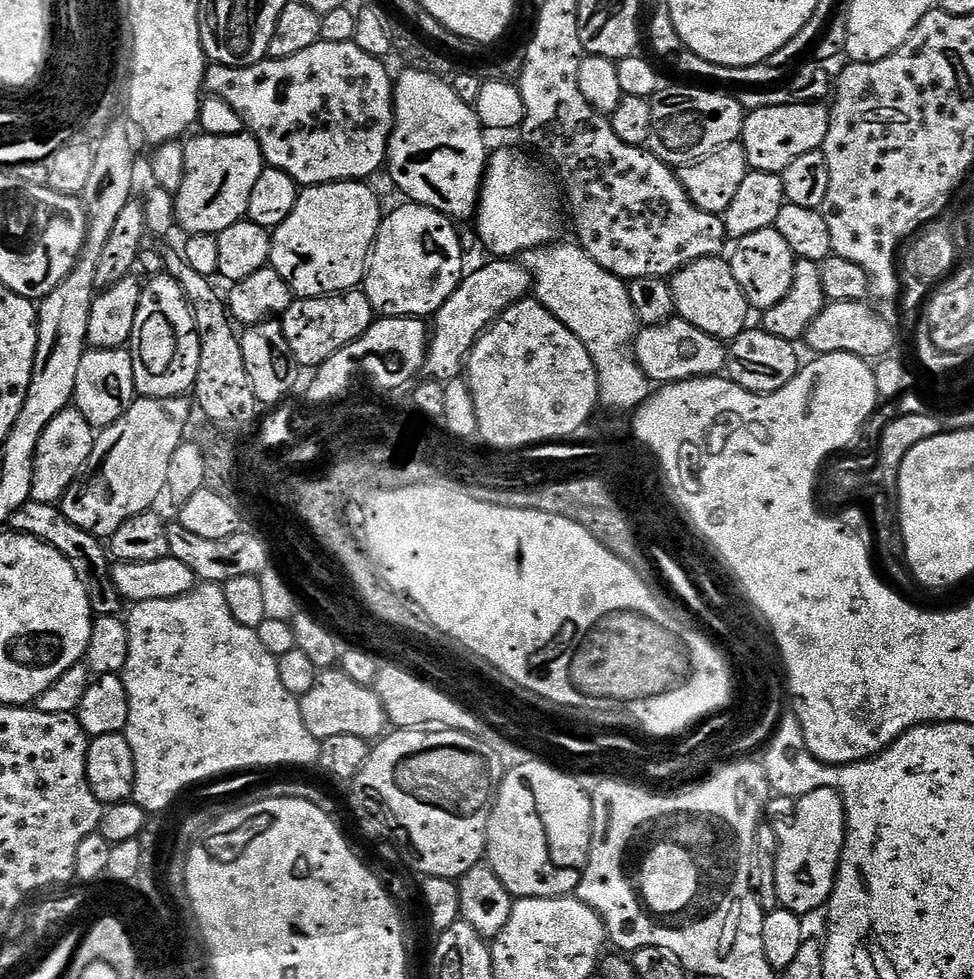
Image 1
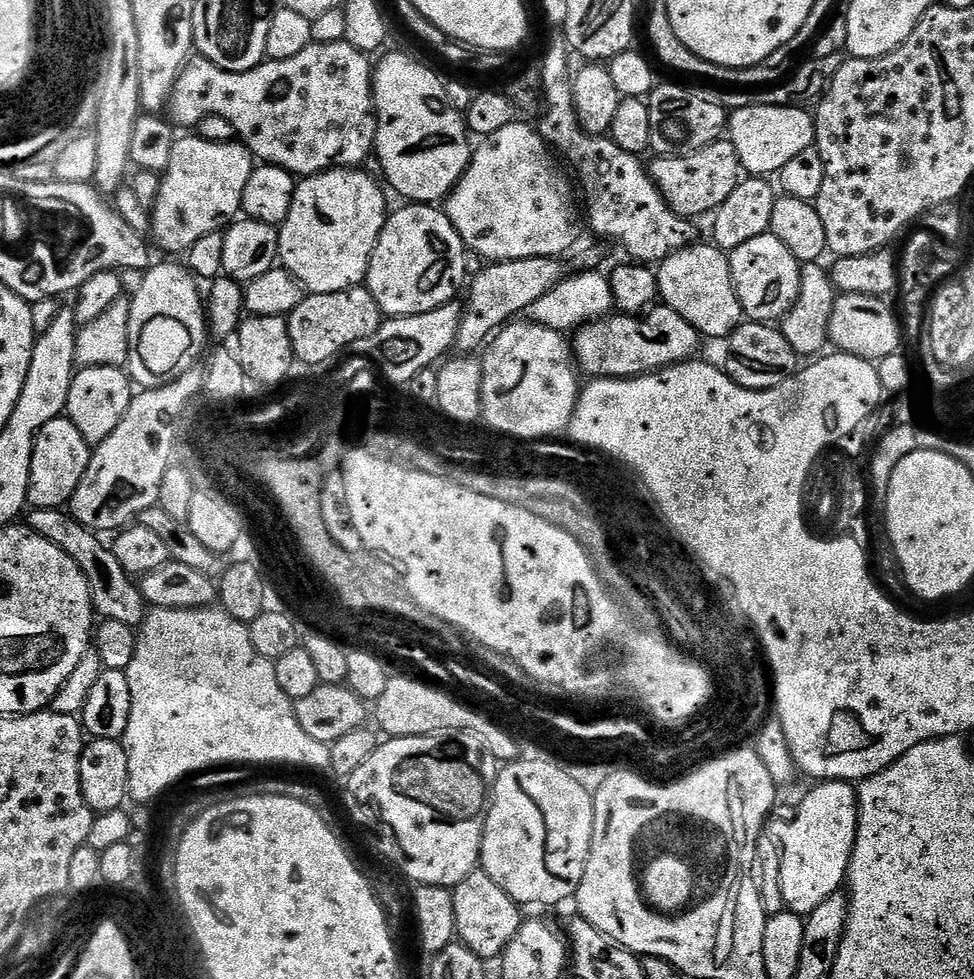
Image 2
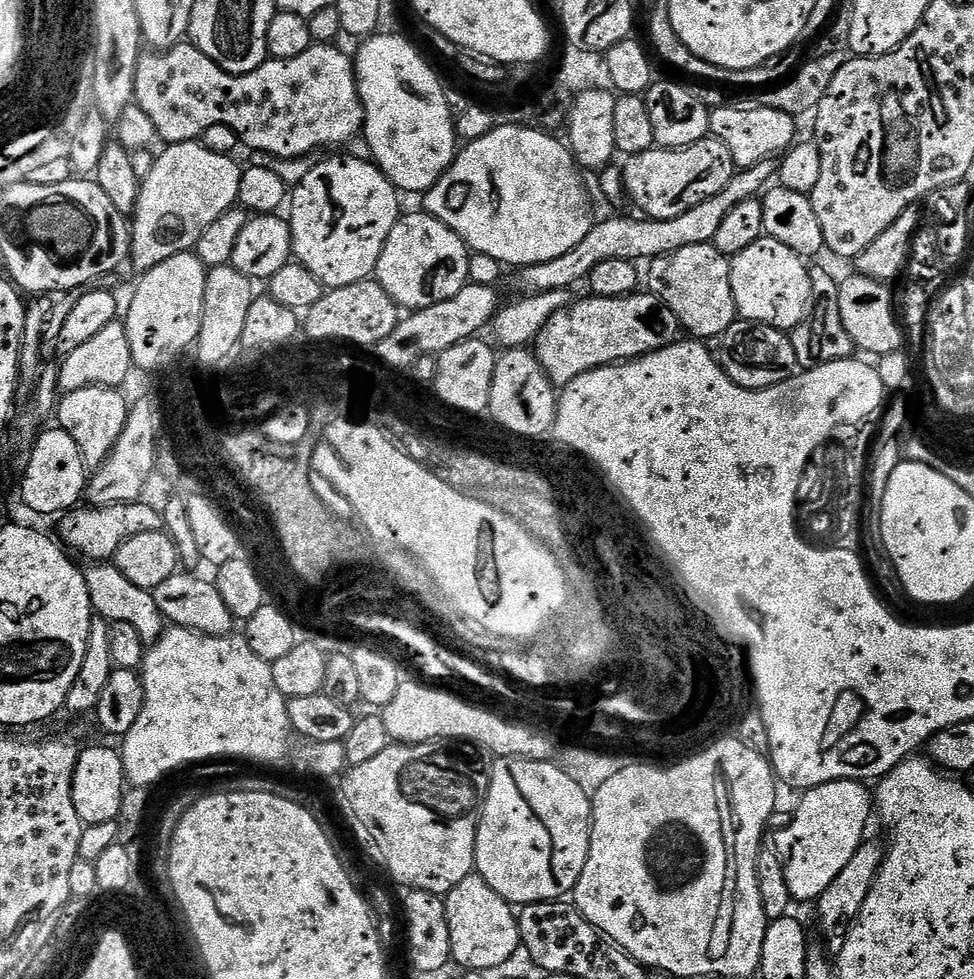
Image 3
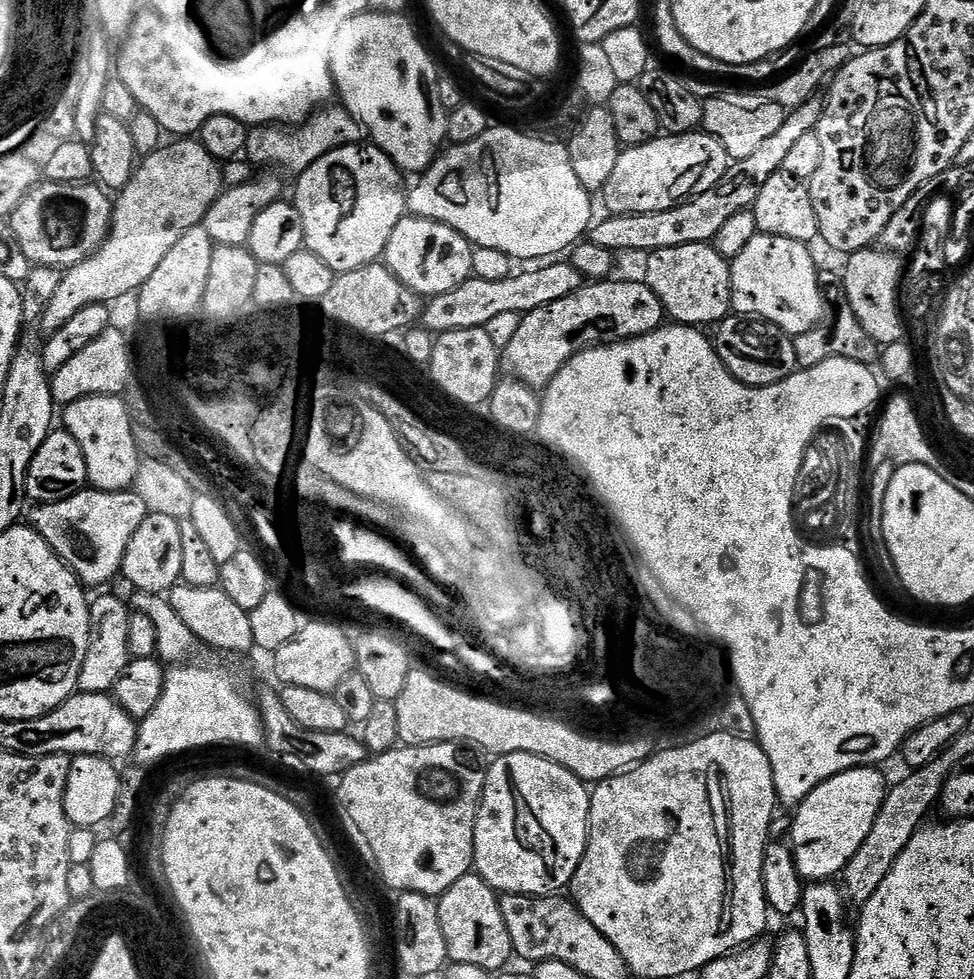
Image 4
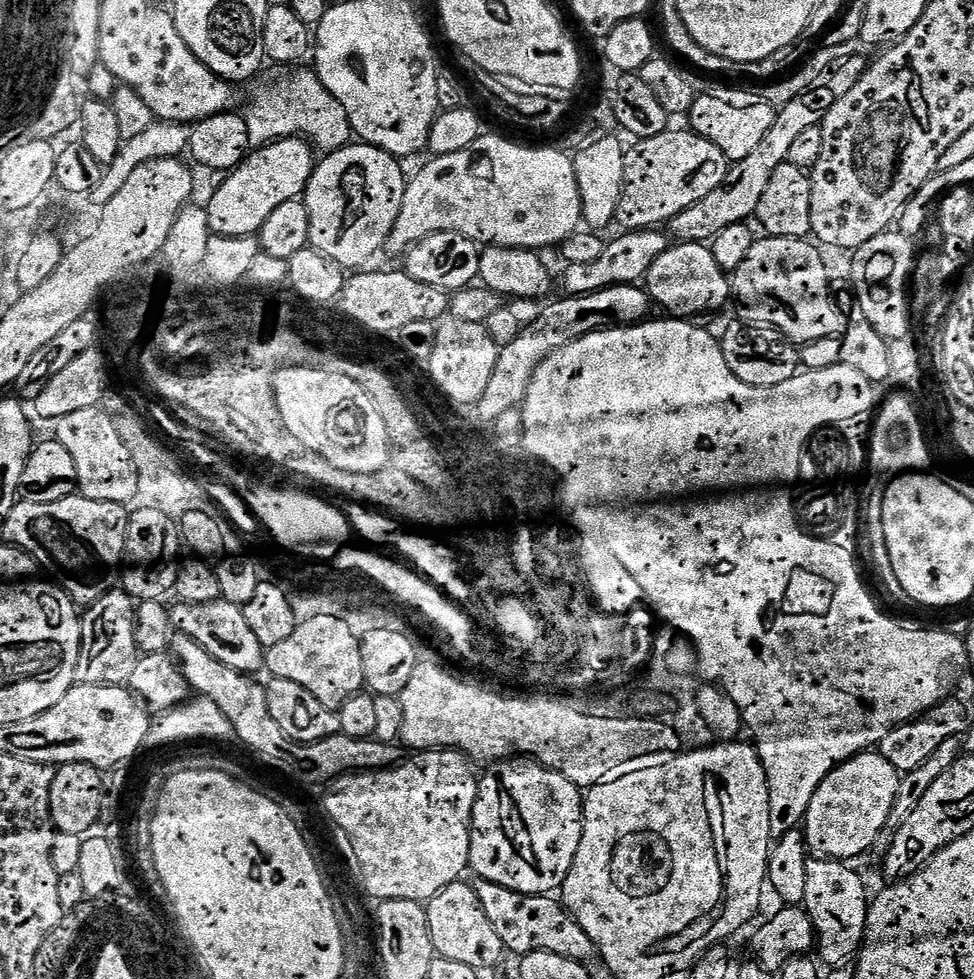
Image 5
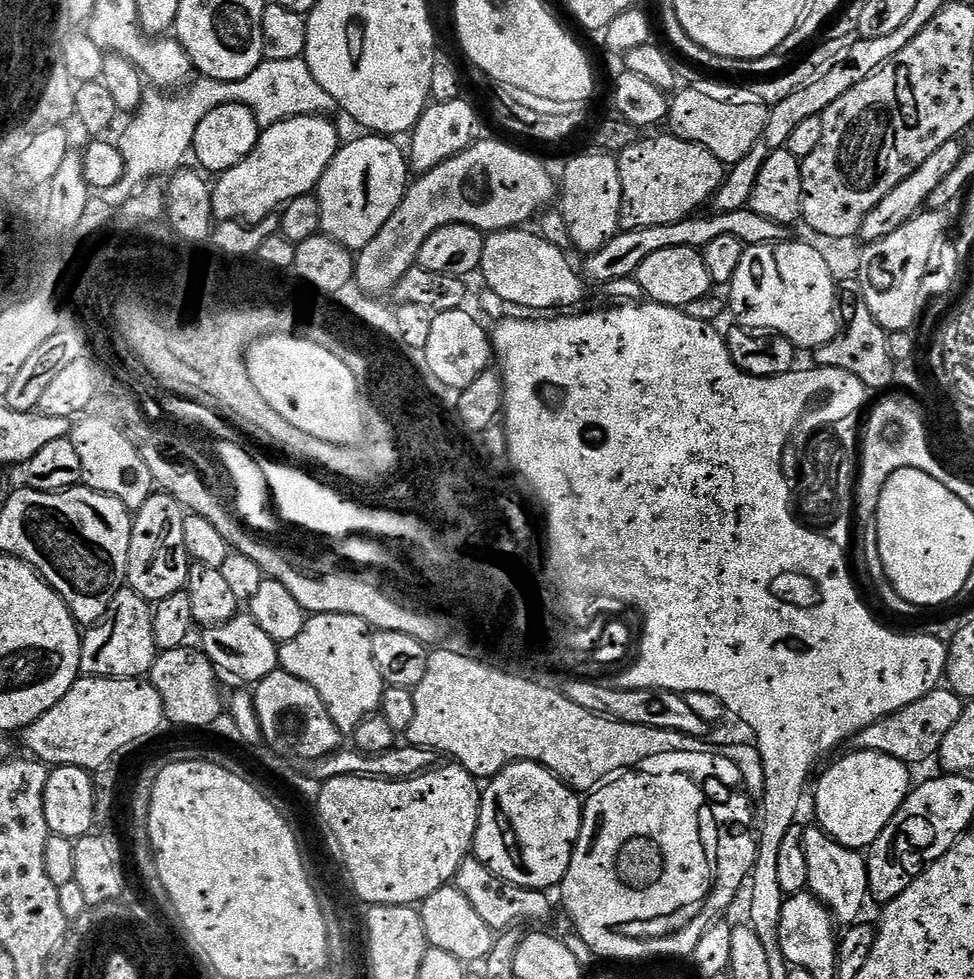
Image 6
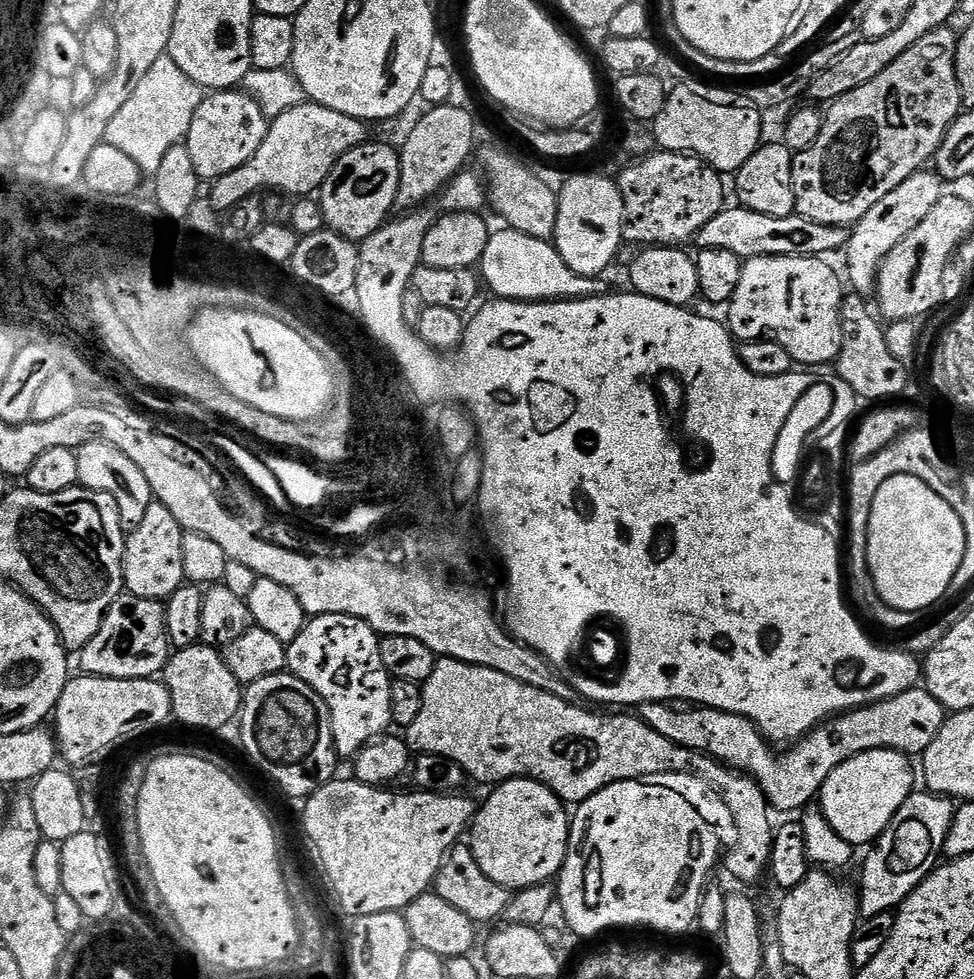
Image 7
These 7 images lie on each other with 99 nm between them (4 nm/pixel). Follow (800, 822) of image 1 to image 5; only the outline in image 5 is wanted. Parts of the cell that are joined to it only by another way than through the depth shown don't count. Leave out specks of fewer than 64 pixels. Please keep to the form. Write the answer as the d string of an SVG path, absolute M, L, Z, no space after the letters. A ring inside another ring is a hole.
M879 751L861 752L853 760L838 764L810 798L802 831L808 847L817 857L829 860L855 861L855 856L868 852L876 839L888 828L888 819L898 798L902 773Z

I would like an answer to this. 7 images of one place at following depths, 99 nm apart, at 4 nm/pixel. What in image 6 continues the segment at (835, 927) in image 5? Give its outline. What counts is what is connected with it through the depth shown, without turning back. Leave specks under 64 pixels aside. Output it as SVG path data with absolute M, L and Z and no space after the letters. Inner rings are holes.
M819 826L804 828L802 850L806 850L807 891L828 908L833 921L851 926L861 919L864 907L870 904L868 895L868 861L863 851L838 843Z

